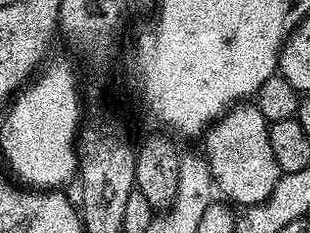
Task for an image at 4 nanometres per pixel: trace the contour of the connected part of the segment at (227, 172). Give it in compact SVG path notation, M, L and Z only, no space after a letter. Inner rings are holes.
M243 102L235 105L225 116L215 121L206 130L204 134L205 140L206 167L210 169L210 176L214 179L214 187L221 195L223 192L227 196L225 199L231 205L242 204L241 206L249 206L251 204L259 204L272 194L272 190L276 190L276 182L280 173L276 166L276 158L272 158L270 124L264 118L264 114L260 114L257 103Z

